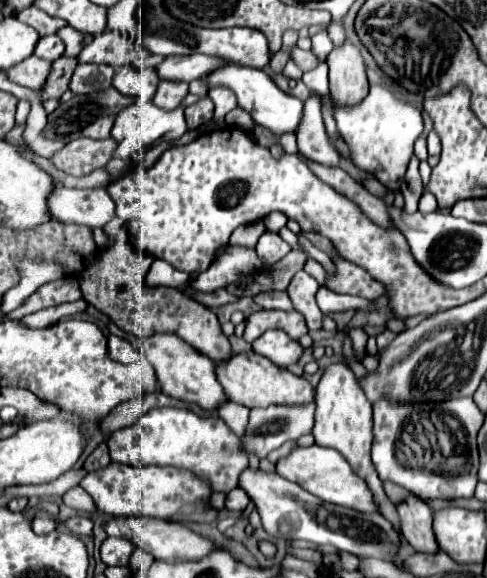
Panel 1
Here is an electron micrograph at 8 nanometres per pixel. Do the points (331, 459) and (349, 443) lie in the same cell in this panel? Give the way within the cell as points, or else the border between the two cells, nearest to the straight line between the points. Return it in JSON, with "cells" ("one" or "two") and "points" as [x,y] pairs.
{"cells":"two","points":[[316,443],[320,446],[338,450],[348,460],[356,474],[359,474],[360,478],[363,478],[366,482]]}

